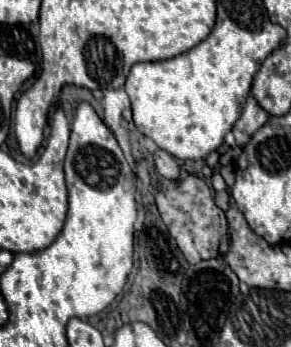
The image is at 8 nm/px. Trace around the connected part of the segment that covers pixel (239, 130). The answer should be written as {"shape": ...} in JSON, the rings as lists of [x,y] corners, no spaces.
{"shape":[[[250,96],[250,98],[246,100],[246,106],[244,106],[242,116],[238,118],[238,122],[234,124],[234,130],[232,130],[232,134],[234,134],[234,138],[236,138],[236,144],[238,144],[238,146],[244,146],[244,144],[250,140],[250,136],[252,136],[262,124],[266,124],[268,118],[270,118],[270,114],[268,114],[266,110],[262,110],[262,108],[258,106],[258,102]]]}

